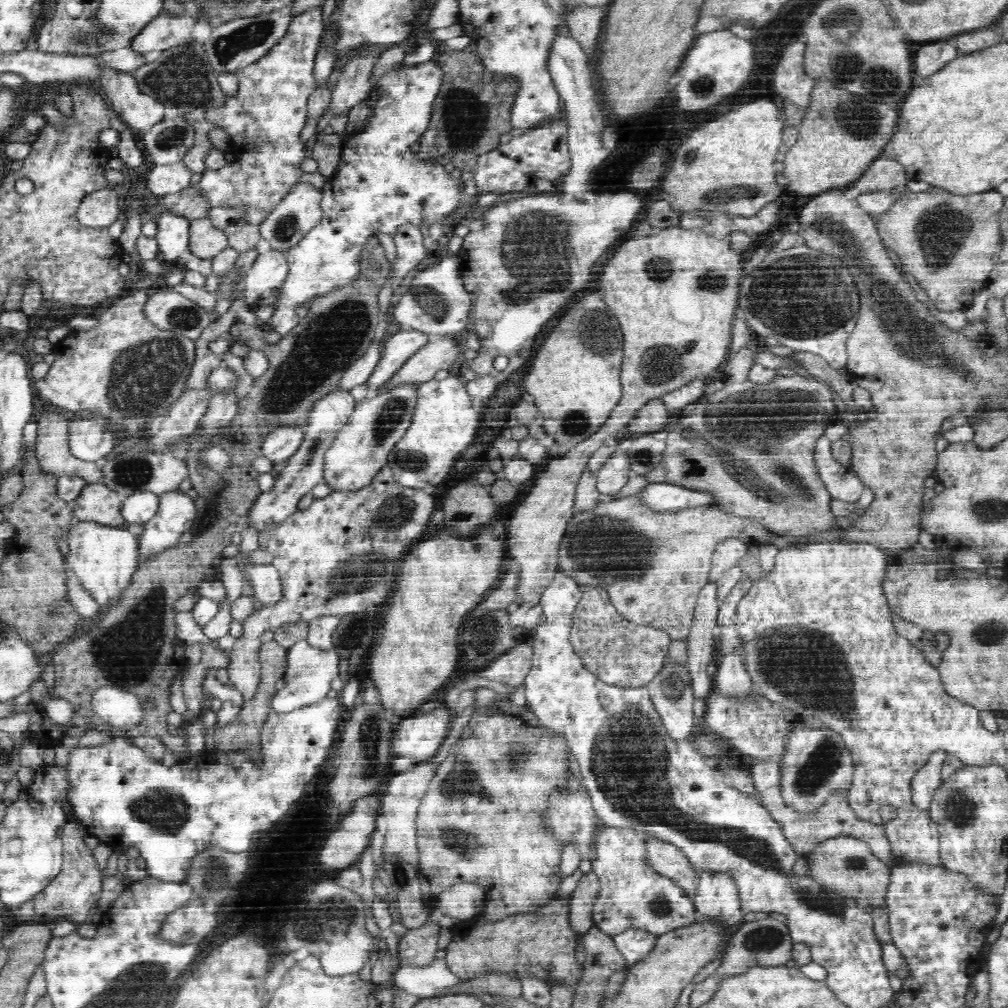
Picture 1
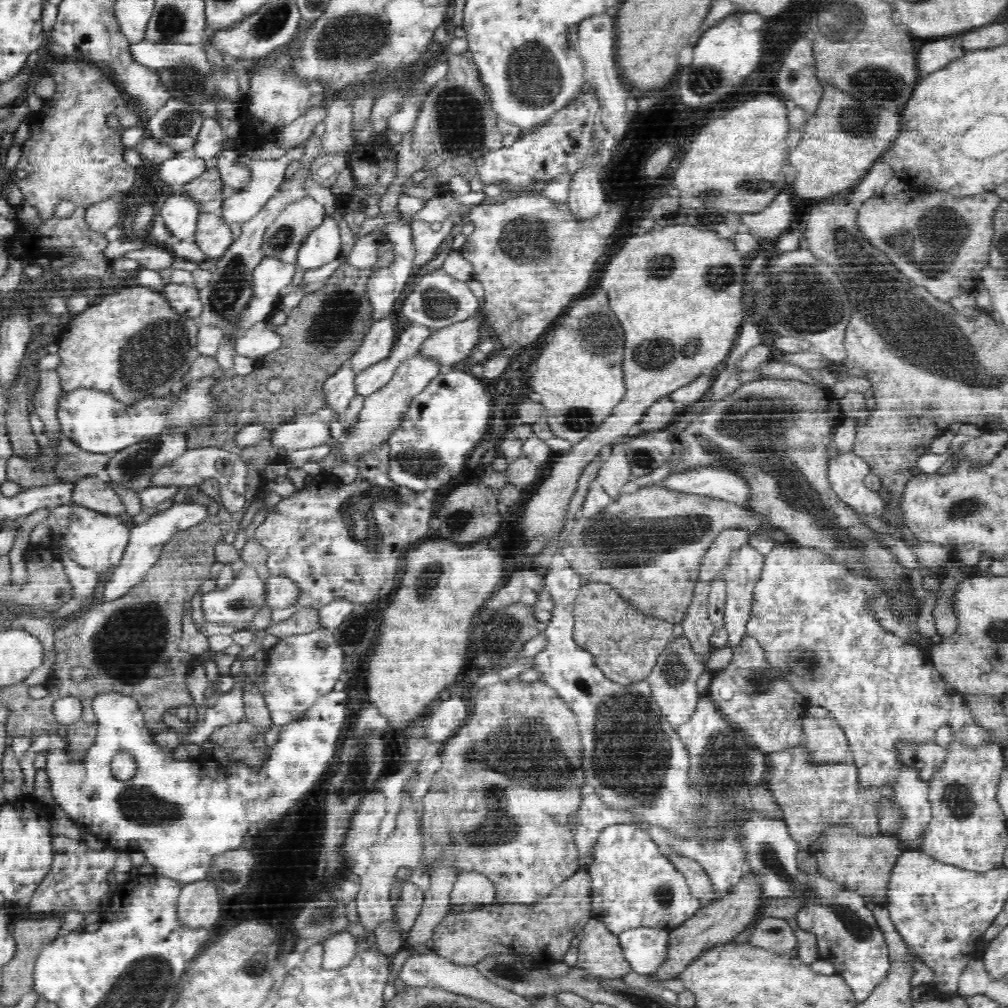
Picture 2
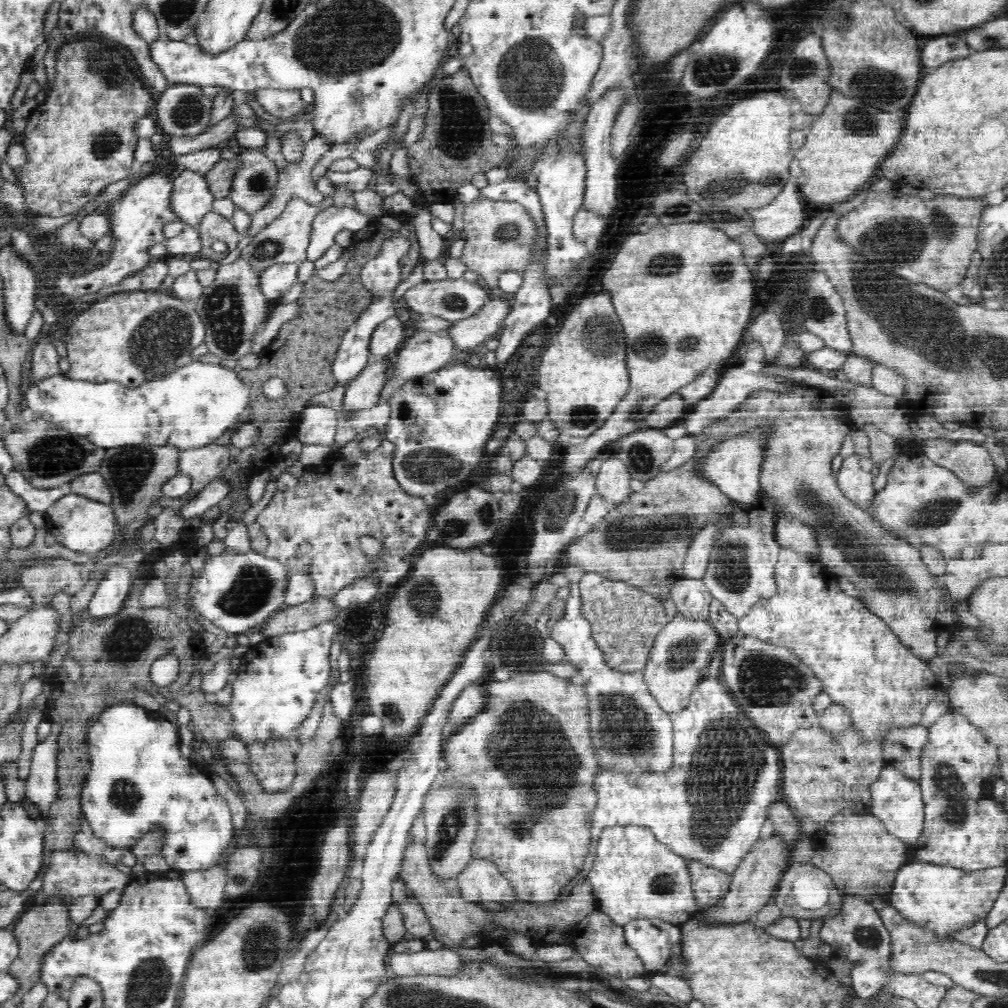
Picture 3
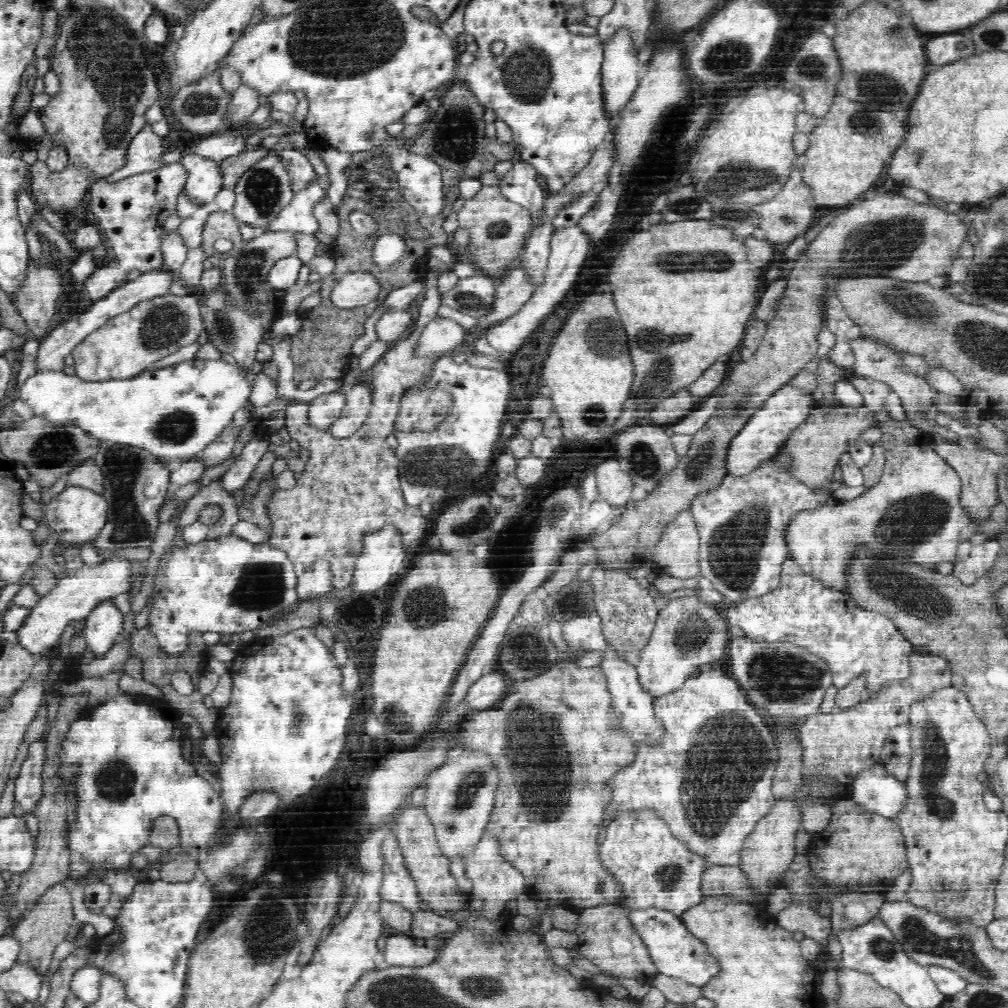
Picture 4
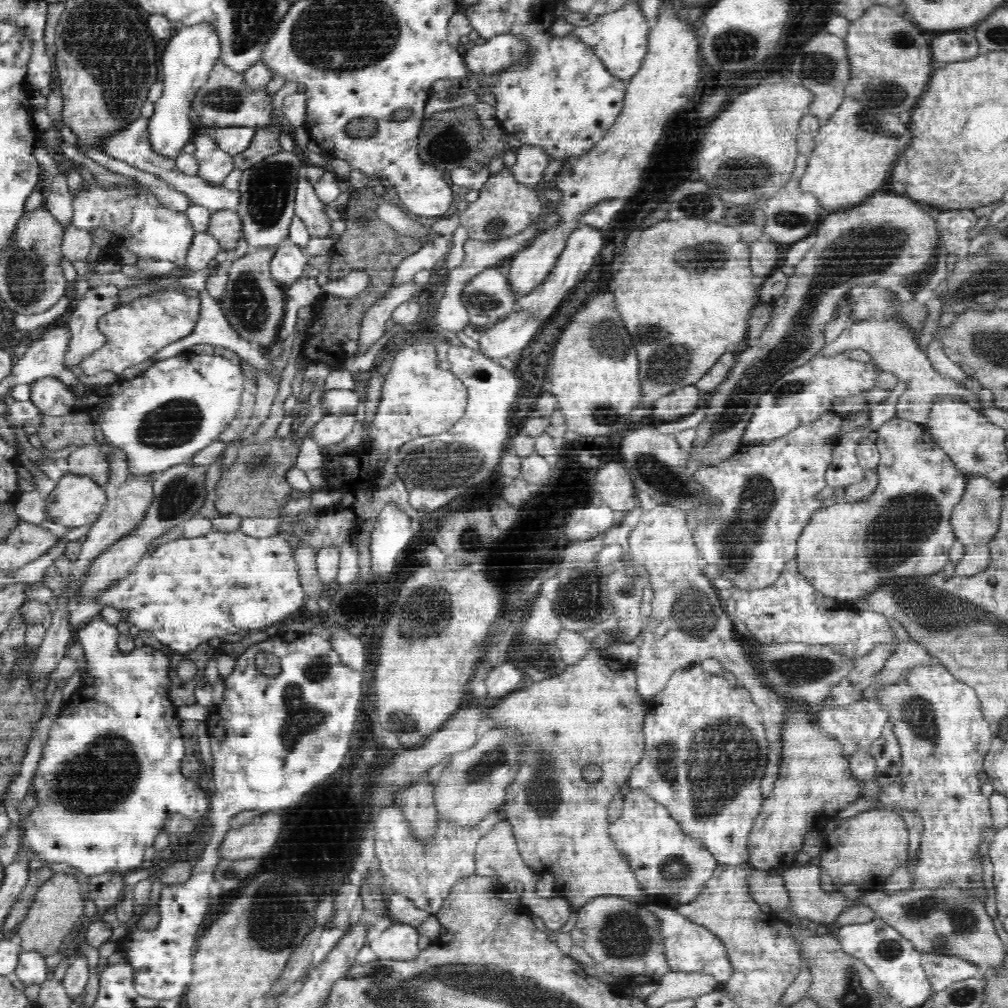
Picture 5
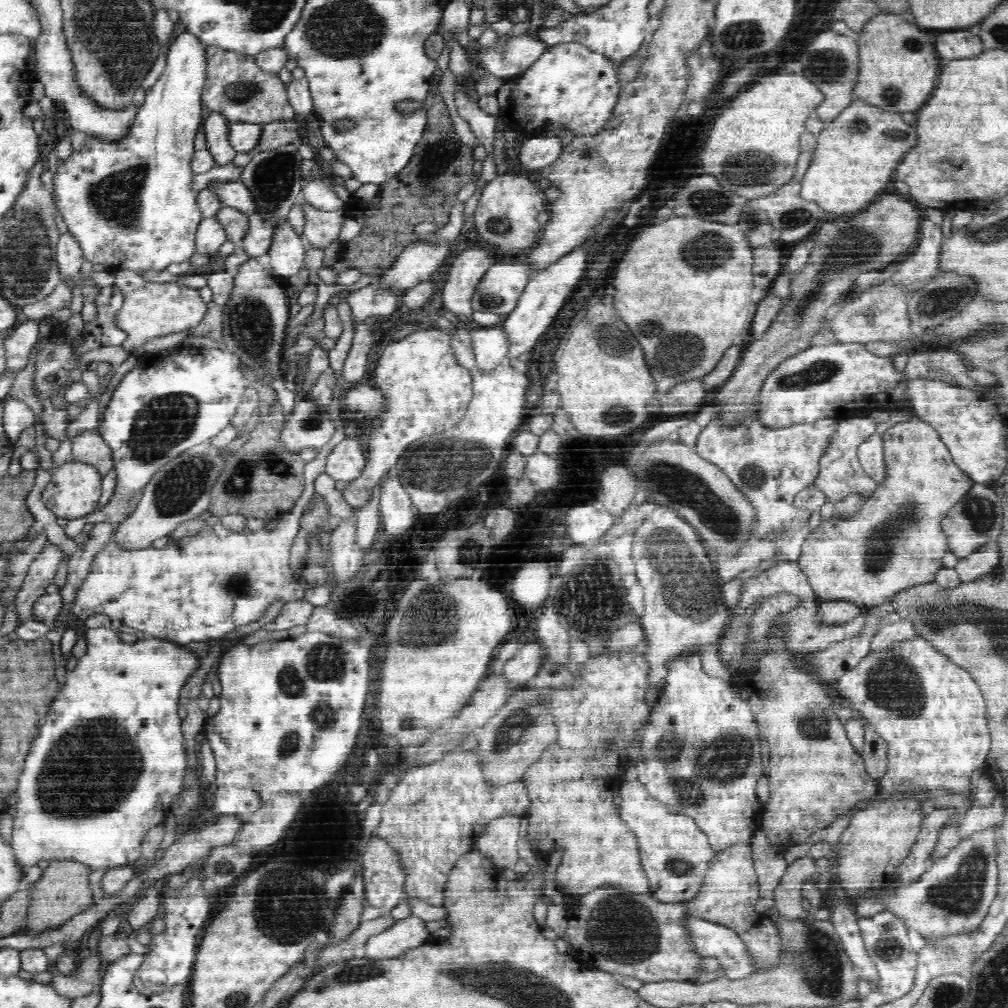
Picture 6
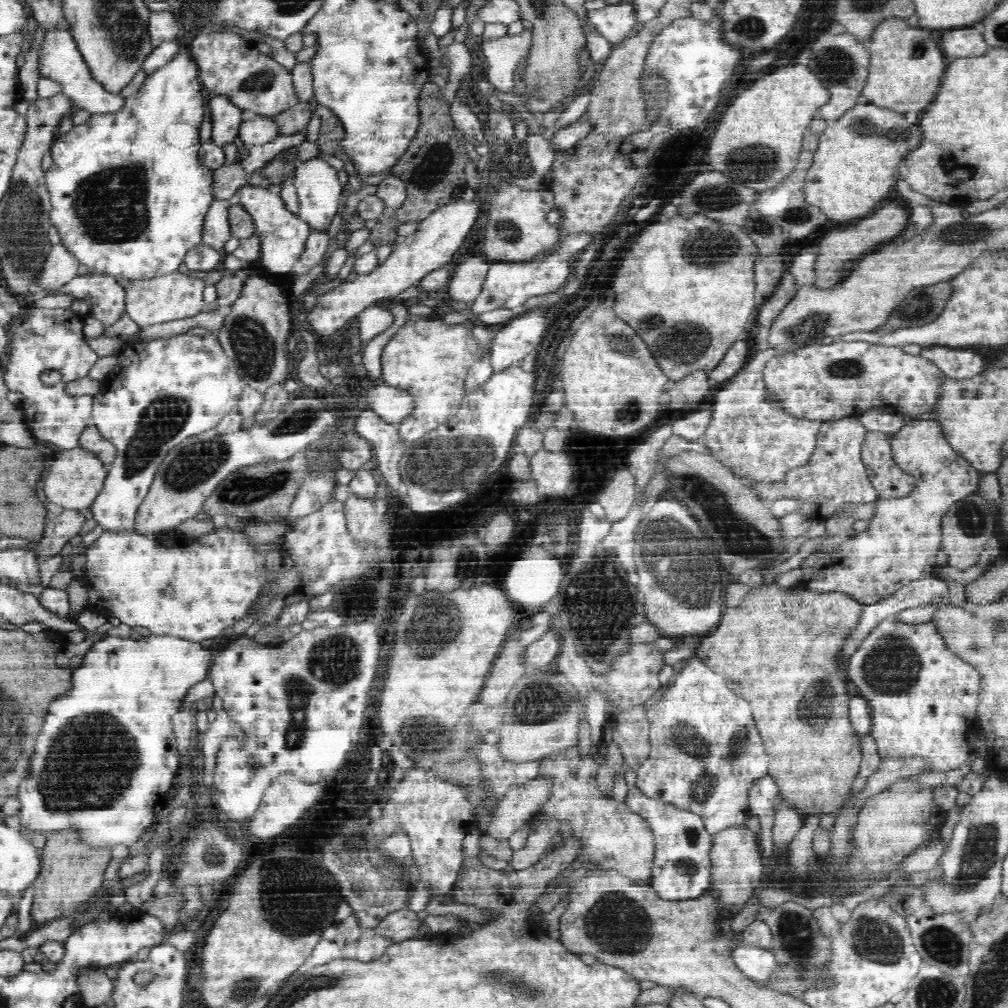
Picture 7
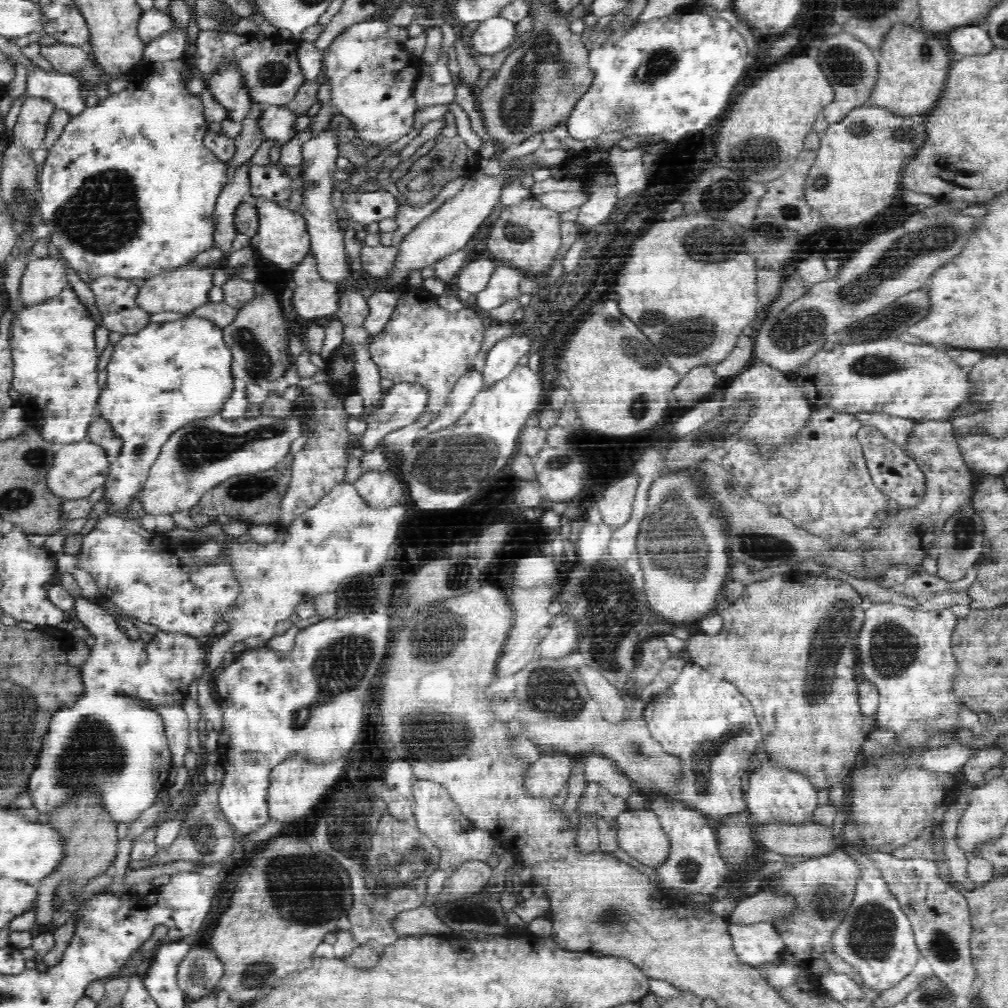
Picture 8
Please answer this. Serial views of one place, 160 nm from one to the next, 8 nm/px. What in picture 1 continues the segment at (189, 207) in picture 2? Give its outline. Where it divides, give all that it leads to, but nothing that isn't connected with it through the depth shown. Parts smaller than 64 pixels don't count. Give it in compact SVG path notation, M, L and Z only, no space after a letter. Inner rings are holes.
M165 211L157 221L155 239L160 252L159 260L175 265L182 252L189 246L190 220Z

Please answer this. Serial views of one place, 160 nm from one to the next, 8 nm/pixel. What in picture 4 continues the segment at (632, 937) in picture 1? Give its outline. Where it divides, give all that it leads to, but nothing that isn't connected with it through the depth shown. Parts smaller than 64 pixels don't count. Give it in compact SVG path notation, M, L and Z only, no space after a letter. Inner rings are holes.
M648 908L632 911L629 913L629 919L636 934L648 947L651 959L654 961L659 974L678 978L700 988L710 979L718 976L720 965L712 958L707 946L701 940L698 940L694 934L688 932L681 917L668 912L668 910Z

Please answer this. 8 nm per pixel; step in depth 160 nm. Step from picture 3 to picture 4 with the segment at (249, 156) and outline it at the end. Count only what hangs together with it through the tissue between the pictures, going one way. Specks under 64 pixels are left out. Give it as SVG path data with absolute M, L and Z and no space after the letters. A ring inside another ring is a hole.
M275 153L262 158L258 163L252 165L235 184L233 191L236 200L231 210L236 220L240 223L246 223L254 227L255 235L265 233L269 222L272 222L278 216L278 213L284 206L288 206L295 194L291 188L291 178L286 164L281 156Z

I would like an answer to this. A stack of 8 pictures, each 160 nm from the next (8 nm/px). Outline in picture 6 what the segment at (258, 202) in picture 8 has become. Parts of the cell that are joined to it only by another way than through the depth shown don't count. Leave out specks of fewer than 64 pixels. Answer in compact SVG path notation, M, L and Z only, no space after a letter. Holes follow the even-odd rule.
M233 178L226 182L212 183L208 187L223 206L236 208L246 216L255 211L250 189L246 188L241 180ZM289 221L280 224L274 230L274 238L267 252L272 274L290 282L302 270L306 251L304 238L296 234L294 226Z

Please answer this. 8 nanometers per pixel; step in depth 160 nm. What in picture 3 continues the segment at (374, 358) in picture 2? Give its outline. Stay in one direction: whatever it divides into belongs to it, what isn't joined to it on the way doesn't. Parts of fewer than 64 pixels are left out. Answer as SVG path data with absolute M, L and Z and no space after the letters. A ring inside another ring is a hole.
M395 315L390 316L382 324L378 324L372 335L370 356L376 359L386 358L390 352L400 350L405 341L404 324Z

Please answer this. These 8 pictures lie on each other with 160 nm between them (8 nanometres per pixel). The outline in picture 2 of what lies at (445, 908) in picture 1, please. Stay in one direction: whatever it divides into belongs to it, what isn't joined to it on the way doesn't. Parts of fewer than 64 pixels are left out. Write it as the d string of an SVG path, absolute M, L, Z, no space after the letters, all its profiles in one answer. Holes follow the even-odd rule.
M464 872L456 877L451 890L449 902L460 907L465 904L477 907L496 903L496 892L494 883L478 872Z

